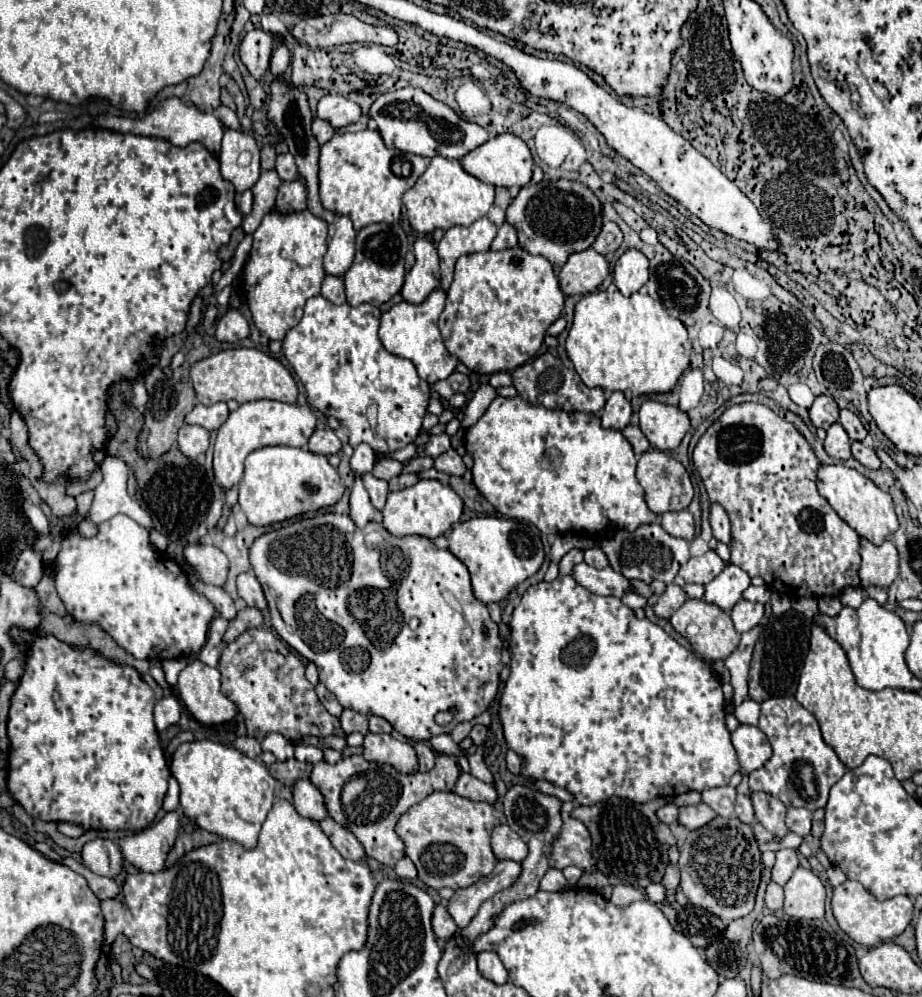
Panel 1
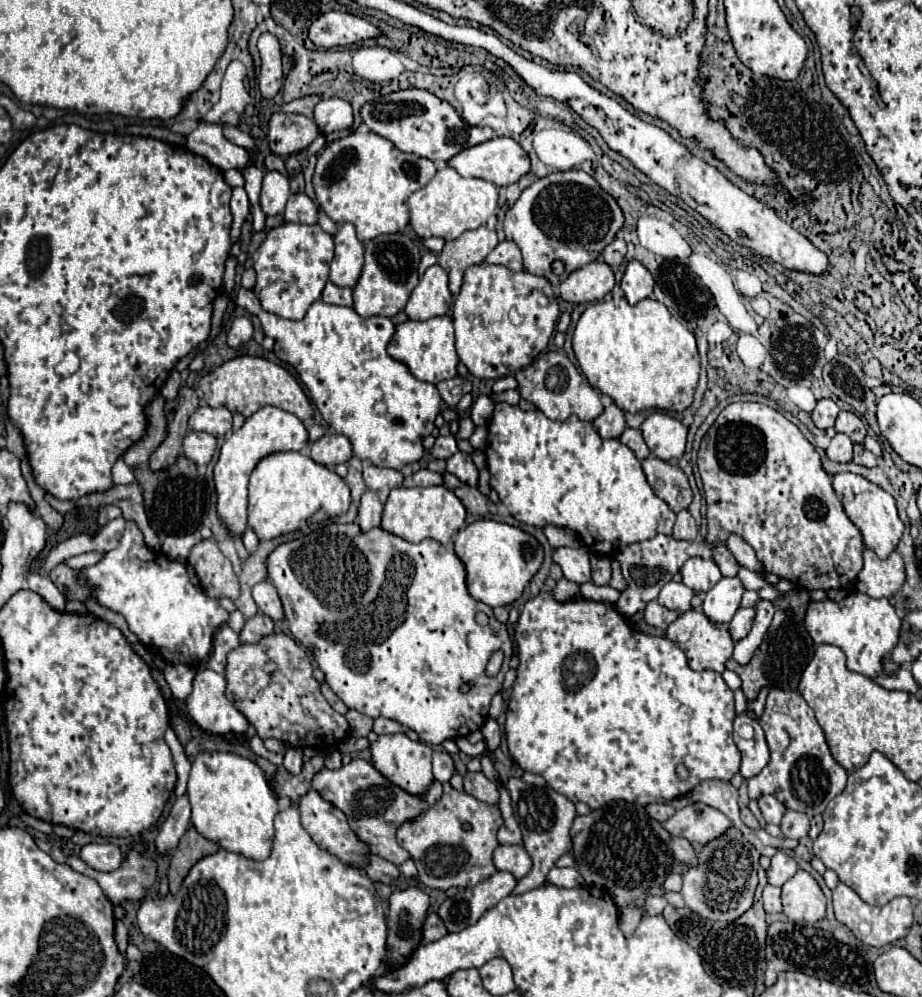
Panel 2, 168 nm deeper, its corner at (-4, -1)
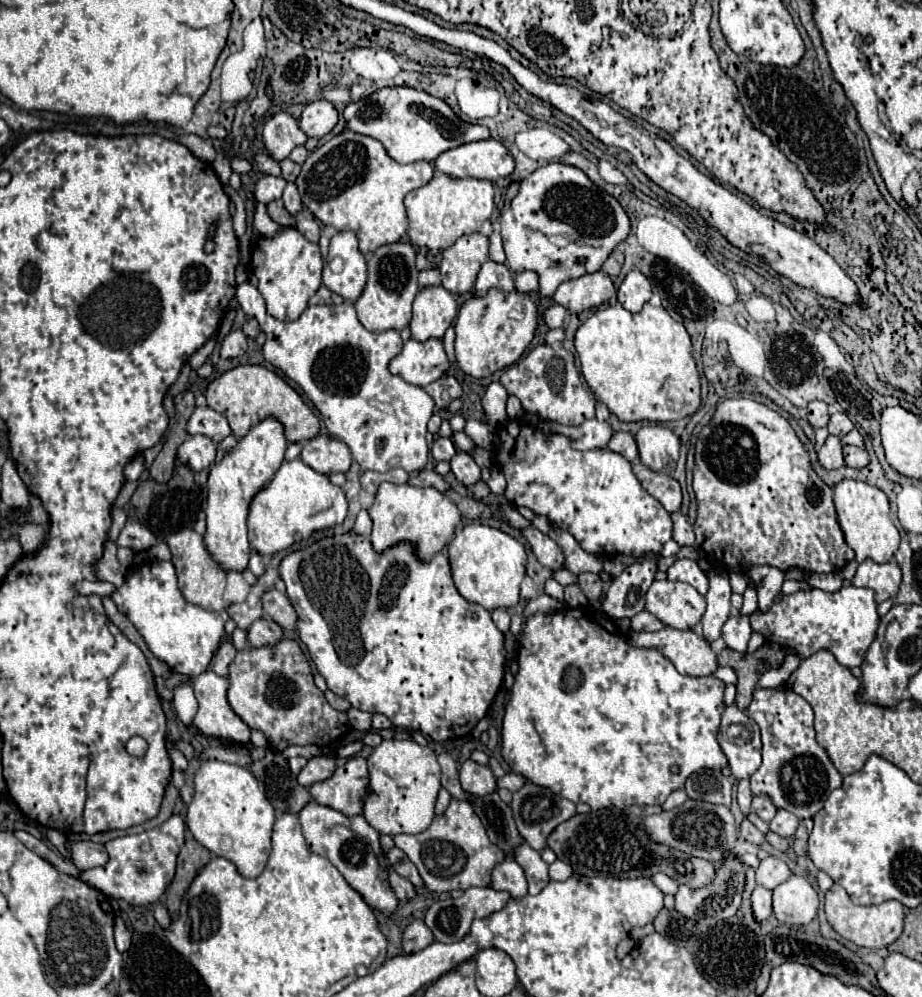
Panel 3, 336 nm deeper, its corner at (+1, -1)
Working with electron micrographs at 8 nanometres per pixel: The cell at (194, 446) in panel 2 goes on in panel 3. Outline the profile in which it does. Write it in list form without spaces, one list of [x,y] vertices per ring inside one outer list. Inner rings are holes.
[[[189,435],[177,451],[177,459],[191,467],[191,471],[203,471],[215,461],[217,445],[205,435]]]

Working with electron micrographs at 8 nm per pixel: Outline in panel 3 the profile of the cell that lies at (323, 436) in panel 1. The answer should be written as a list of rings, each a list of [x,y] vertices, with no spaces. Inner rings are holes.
[[[317,435],[303,443],[301,461],[323,475],[347,473],[351,467],[351,451],[343,441],[331,435]]]

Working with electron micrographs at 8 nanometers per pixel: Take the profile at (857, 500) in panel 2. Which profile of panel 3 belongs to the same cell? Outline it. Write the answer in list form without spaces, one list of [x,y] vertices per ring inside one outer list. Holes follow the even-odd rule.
[[[843,479],[841,483],[835,485],[833,501],[835,501],[835,509],[837,509],[837,521],[841,525],[845,541],[855,552],[855,559],[842,570],[843,579],[852,580],[863,559],[873,559],[875,563],[891,561],[895,551],[899,549],[899,531],[893,525],[893,521],[889,519],[887,495],[881,489],[871,487],[863,481]]]

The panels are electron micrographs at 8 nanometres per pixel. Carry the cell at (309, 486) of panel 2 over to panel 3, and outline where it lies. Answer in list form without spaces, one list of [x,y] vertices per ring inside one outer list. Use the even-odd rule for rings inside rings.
[[[301,459],[283,461],[271,485],[261,489],[249,509],[249,543],[259,555],[275,555],[291,545],[309,539],[313,531],[329,529],[343,523],[347,515],[347,499],[341,487],[335,487],[329,477],[313,471]]]

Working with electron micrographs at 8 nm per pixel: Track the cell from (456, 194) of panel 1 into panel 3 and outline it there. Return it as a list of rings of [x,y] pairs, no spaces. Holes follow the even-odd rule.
[[[435,171],[435,177],[411,191],[405,197],[405,207],[409,215],[409,239],[417,247],[427,247],[429,253],[439,253],[451,247],[459,237],[477,233],[481,225],[493,213],[493,185],[483,179],[453,179],[445,173]]]

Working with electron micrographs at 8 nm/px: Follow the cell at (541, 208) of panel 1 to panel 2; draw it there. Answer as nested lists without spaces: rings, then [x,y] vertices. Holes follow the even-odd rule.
[[[570,169],[534,179],[534,183],[526,187],[520,199],[506,211],[504,233],[506,239],[512,239],[520,247],[526,271],[544,275],[554,285],[560,285],[564,273],[554,275],[552,263],[562,261],[566,275],[580,269],[602,253],[602,249],[616,237],[622,223],[622,209],[596,179],[582,169]]]

